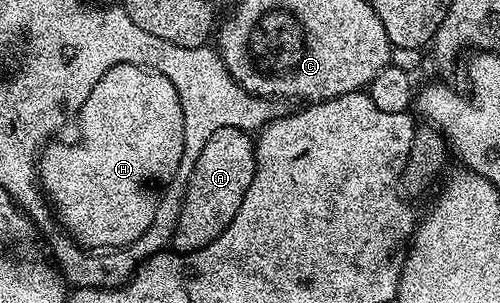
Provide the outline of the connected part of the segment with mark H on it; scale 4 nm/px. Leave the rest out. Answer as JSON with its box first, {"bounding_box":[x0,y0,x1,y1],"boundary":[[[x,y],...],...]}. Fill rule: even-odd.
{"bounding_box":[36,63,183,249],"boundary":[[[121,63],[113,66],[112,69],[108,69],[104,77],[89,91],[88,100],[85,101],[79,111],[78,121],[80,121],[80,129],[86,137],[86,145],[58,143],[59,141],[47,143],[36,163],[41,190],[53,206],[54,203],[58,206],[56,215],[61,226],[69,231],[74,236],[74,240],[82,244],[83,247],[87,249],[121,249],[127,247],[129,243],[136,241],[136,237],[140,237],[146,232],[148,225],[152,225],[152,217],[156,217],[158,212],[159,188],[169,182],[169,179],[179,167],[180,157],[183,156],[183,106],[180,105],[179,93],[176,91],[176,87],[172,85],[172,81],[160,74],[159,71],[153,71],[137,63]]]}

